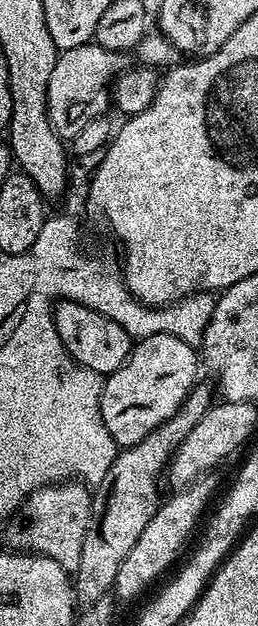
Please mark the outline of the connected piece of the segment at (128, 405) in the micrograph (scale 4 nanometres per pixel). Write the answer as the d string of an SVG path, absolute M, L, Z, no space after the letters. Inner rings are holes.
M171 333L148 335L131 348L129 359L105 378L100 399L102 418L118 446L140 443L182 406L196 384L198 357L194 352L195 346Z

